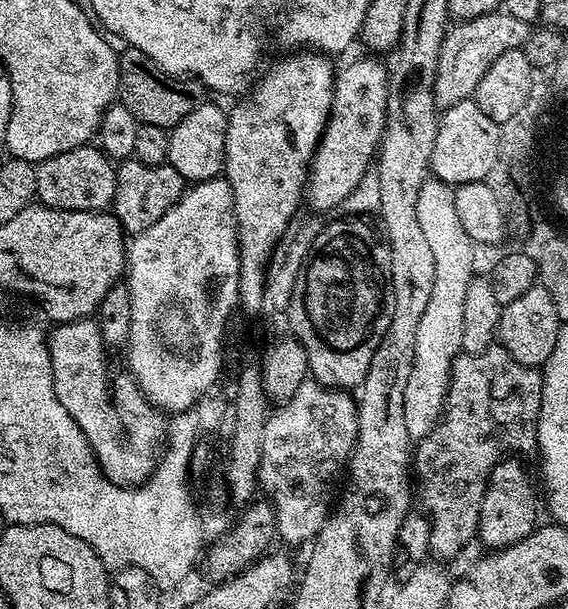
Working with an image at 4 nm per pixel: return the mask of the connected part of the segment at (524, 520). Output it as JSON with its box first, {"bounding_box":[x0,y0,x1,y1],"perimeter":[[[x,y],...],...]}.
{"bounding_box":[477,458,540,550],"perimeter":[[[503,458],[494,465],[484,490],[484,498],[480,502],[480,514],[478,515],[477,539],[483,540],[490,550],[507,548],[534,533],[539,527],[538,504],[540,508],[540,496],[534,493],[534,484],[526,473],[526,468],[518,458]]]}

